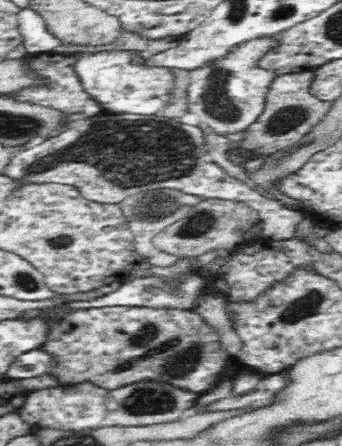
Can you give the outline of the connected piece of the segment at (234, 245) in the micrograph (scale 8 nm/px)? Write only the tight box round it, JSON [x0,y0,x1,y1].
[153,200,261,258]

